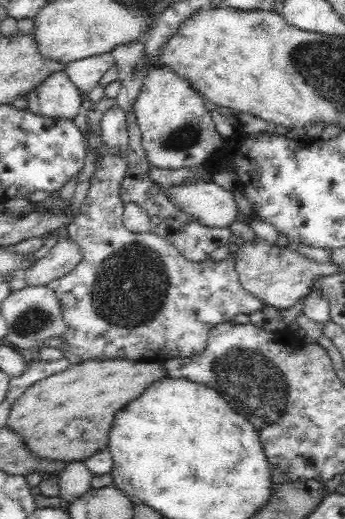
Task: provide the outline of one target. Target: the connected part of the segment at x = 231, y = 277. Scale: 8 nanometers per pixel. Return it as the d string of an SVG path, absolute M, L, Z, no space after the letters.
M104 97L91 110L83 111L88 124L84 144L95 154L95 171L89 180L90 186L80 213L65 226L65 239L75 243L79 249L79 262L71 272L47 285L58 299L61 318L67 326L67 331L59 337L61 355L70 365L95 358L147 358L149 362L165 362L178 357L197 356L205 350L208 335L215 326L232 321L238 314L249 316L266 306L241 286L236 271L236 252L223 260L209 258L203 262L191 262L158 234L132 233L125 228L119 182L127 172L127 157L111 156L100 151L103 148L100 122L113 106L116 106L115 100Z

